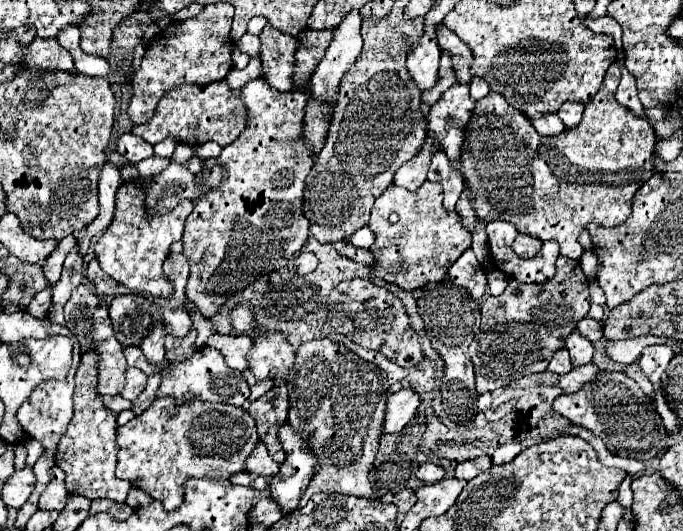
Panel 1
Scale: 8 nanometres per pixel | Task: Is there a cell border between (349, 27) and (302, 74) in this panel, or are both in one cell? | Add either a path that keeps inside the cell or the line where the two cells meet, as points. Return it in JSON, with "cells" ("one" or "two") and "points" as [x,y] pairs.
{"cells":"two","points":[[308,86],[312,74],[326,53],[326,48],[331,44],[334,37],[333,30]]}

